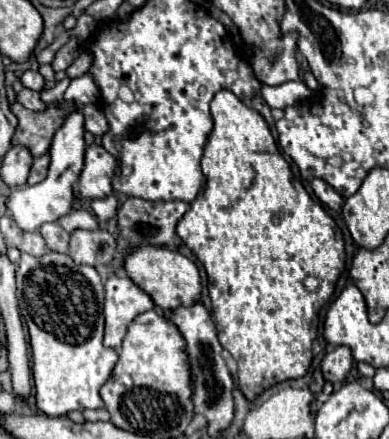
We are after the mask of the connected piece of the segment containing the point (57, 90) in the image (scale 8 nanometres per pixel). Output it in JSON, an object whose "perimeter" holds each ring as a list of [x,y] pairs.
{"perimeter":[[[66,77],[63,80],[58,81],[55,87],[42,91],[41,98],[43,101],[45,101],[45,103],[63,101],[63,95],[69,86],[70,80],[69,77]]]}

